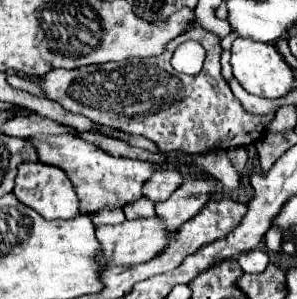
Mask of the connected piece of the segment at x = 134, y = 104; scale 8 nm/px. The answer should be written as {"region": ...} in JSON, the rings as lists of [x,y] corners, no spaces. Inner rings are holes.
{"region":[[[195,27],[187,31],[187,35],[175,39],[175,43],[171,43],[171,47],[155,59],[87,65],[73,71],[55,69],[41,77],[41,87],[49,99],[57,101],[65,111],[85,115],[93,123],[107,125],[129,135],[143,135],[151,139],[159,151],[225,151],[229,147],[243,147],[259,141],[263,131],[271,125],[275,113],[255,115],[243,109],[221,75],[221,51],[219,35]],[[187,39],[199,41],[207,51],[205,65],[197,75],[177,73],[169,63],[177,45]]]}

